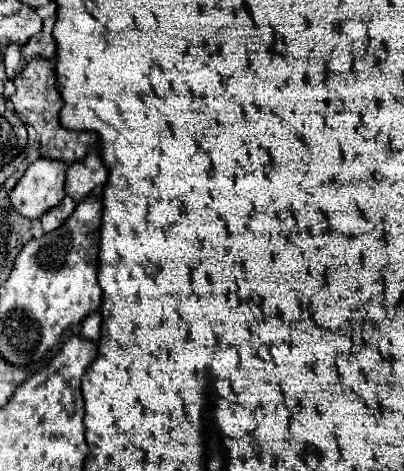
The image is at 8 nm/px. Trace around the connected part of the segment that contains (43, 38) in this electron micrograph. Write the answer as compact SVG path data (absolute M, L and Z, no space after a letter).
M51 16L47 22L43 20L43 30L39 34L35 34L31 40L27 40L27 44L23 44L21 54L23 54L25 60L31 60L35 56L43 56L43 58L49 58L49 60L55 58L57 44L55 44L55 38L51 34L55 20L57 20L55 16Z

